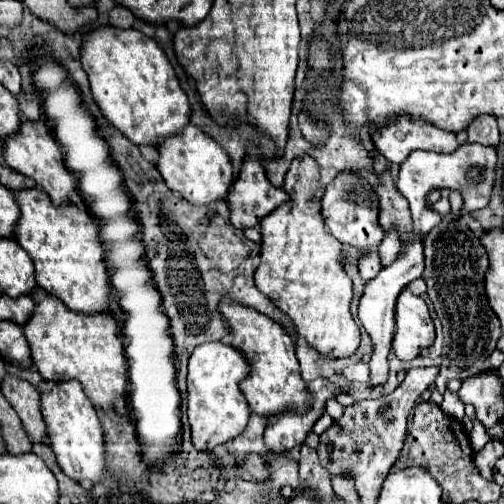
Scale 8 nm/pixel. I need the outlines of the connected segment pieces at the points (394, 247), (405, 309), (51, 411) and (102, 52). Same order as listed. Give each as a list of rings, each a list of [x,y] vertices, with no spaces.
[[[387,232],[383,242],[379,244],[379,256],[381,256],[381,264],[389,266],[399,254],[399,238],[395,236],[395,232]]]
[[[407,288],[395,304],[395,336],[393,352],[399,360],[409,362],[429,348],[435,340],[433,320],[423,298],[411,294]]]
[[[77,380],[55,382],[49,392],[41,392],[41,416],[45,418],[49,444],[61,470],[81,484],[97,484],[105,472],[103,430],[97,412],[91,400],[85,396],[81,384]]]
[[[99,26],[85,34],[81,64],[103,116],[135,144],[149,144],[149,136],[171,136],[189,124],[191,106],[179,86],[173,66],[155,40],[139,30]]]

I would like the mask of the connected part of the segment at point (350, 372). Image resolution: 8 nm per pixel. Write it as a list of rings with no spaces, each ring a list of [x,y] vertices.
[[[357,362],[353,366],[349,366],[343,376],[349,380],[349,382],[369,382],[369,364],[365,362]]]

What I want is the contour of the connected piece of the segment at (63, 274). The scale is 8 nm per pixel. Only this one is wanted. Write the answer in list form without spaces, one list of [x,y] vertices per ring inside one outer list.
[[[39,188],[17,190],[13,194],[21,212],[15,224],[15,240],[35,264],[37,286],[57,296],[75,312],[105,312],[109,308],[109,276],[103,260],[105,250],[99,238],[99,224],[79,204],[53,206],[49,196]]]

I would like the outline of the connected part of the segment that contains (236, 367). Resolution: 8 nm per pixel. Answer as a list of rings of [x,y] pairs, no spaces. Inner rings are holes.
[[[223,342],[201,344],[189,356],[187,372],[187,414],[193,432],[193,446],[201,452],[211,452],[215,446],[237,438],[249,420],[249,406],[239,390],[239,382],[249,374],[247,360],[233,346]]]

